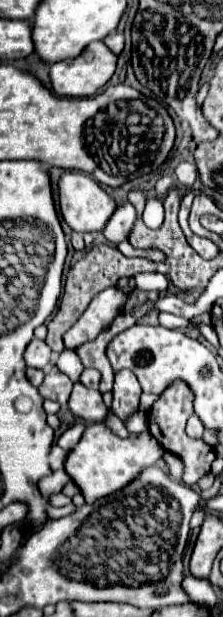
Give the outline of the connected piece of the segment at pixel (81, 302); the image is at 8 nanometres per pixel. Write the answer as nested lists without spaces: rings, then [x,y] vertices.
[[[94,245],[90,251],[84,253],[84,257],[80,261],[76,261],[70,269],[68,269],[68,275],[66,275],[66,285],[64,285],[64,295],[60,299],[60,305],[58,305],[58,311],[56,315],[52,317],[52,321],[48,323],[48,337],[46,337],[46,343],[50,345],[50,349],[54,353],[62,353],[64,351],[64,343],[62,343],[62,335],[64,331],[68,331],[76,319],[86,311],[90,299],[100,291],[100,289],[106,289],[106,287],[116,287],[118,281],[122,277],[134,277],[134,271],[136,271],[136,259],[118,259],[116,257],[123,256],[116,247]]]

